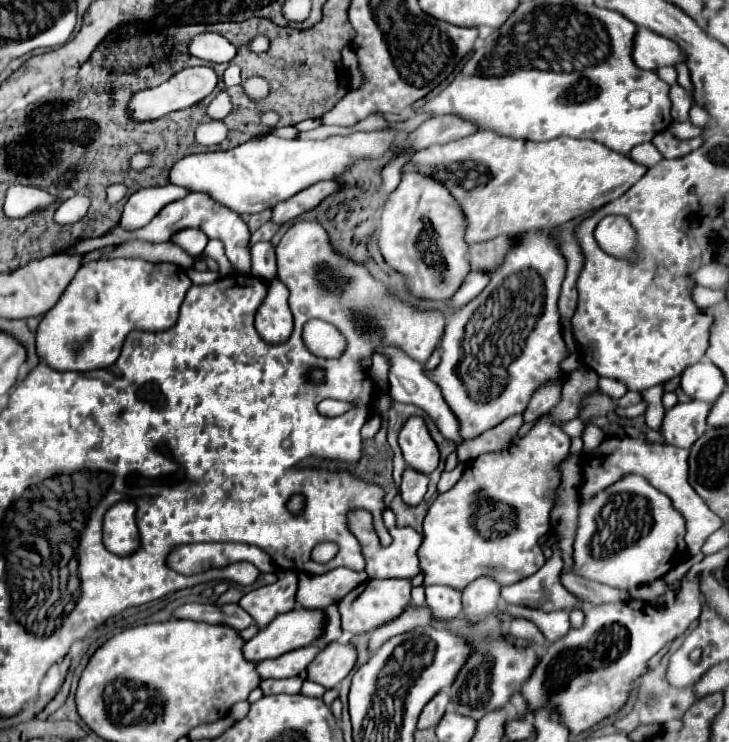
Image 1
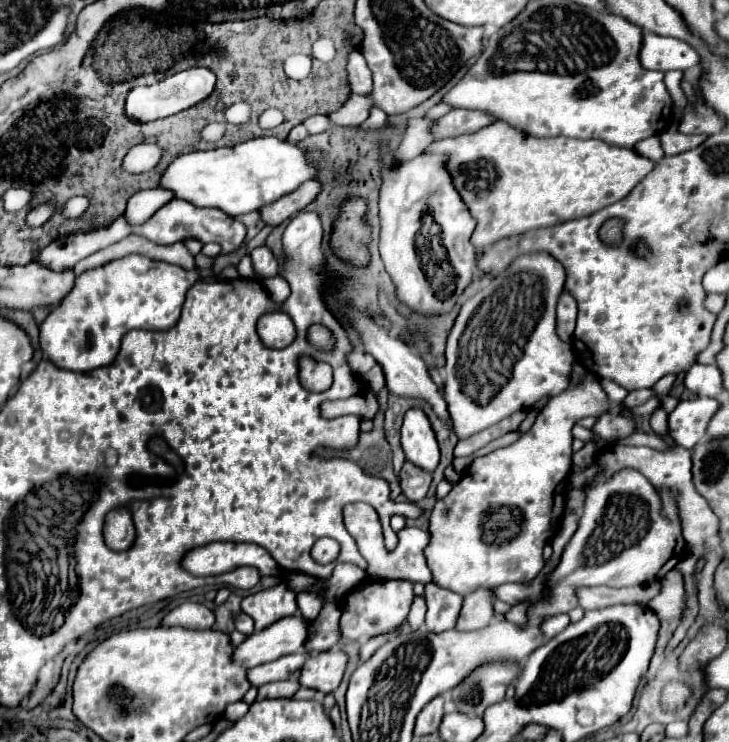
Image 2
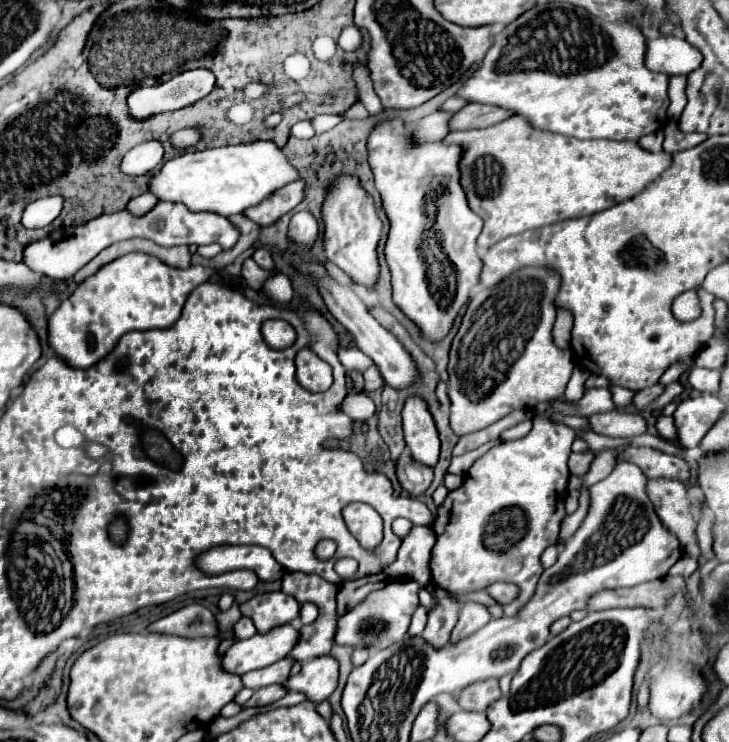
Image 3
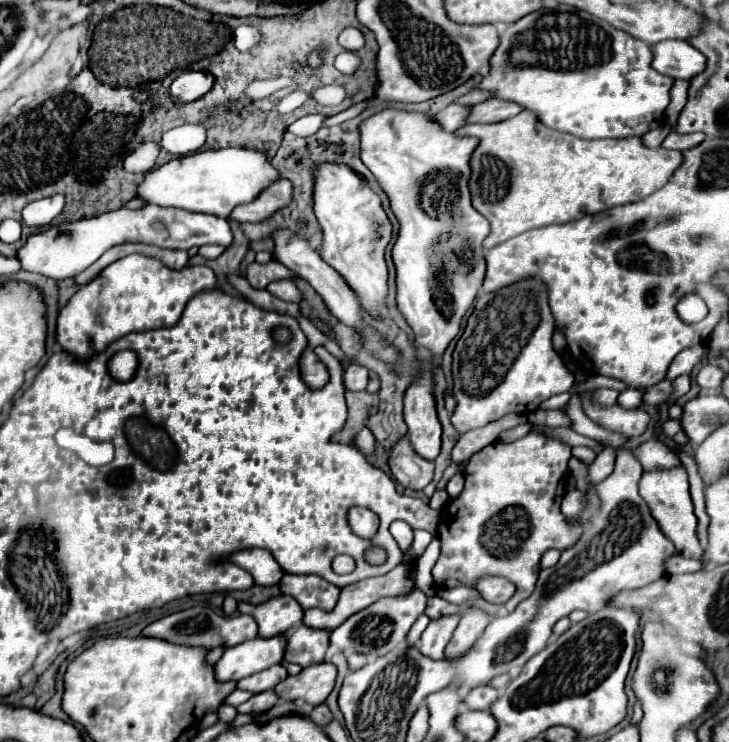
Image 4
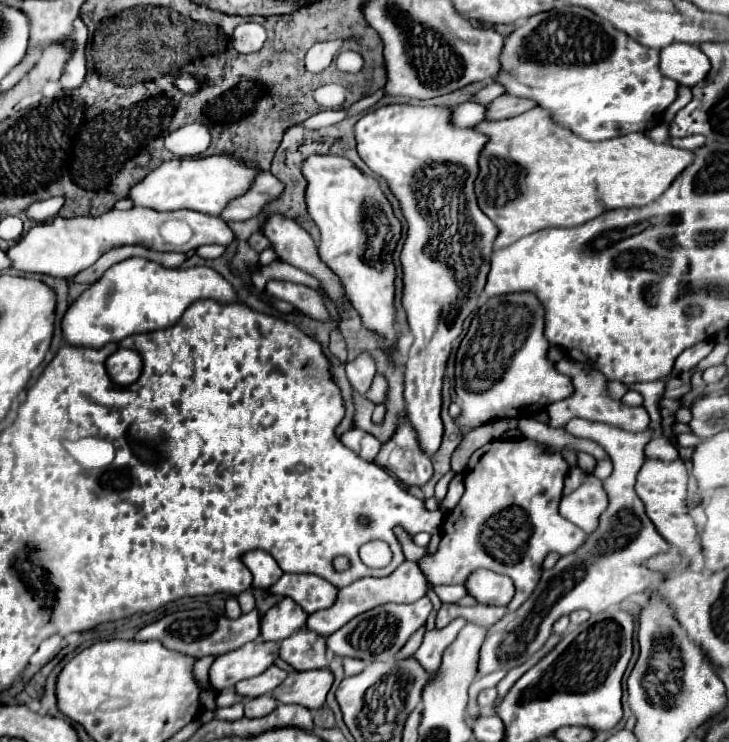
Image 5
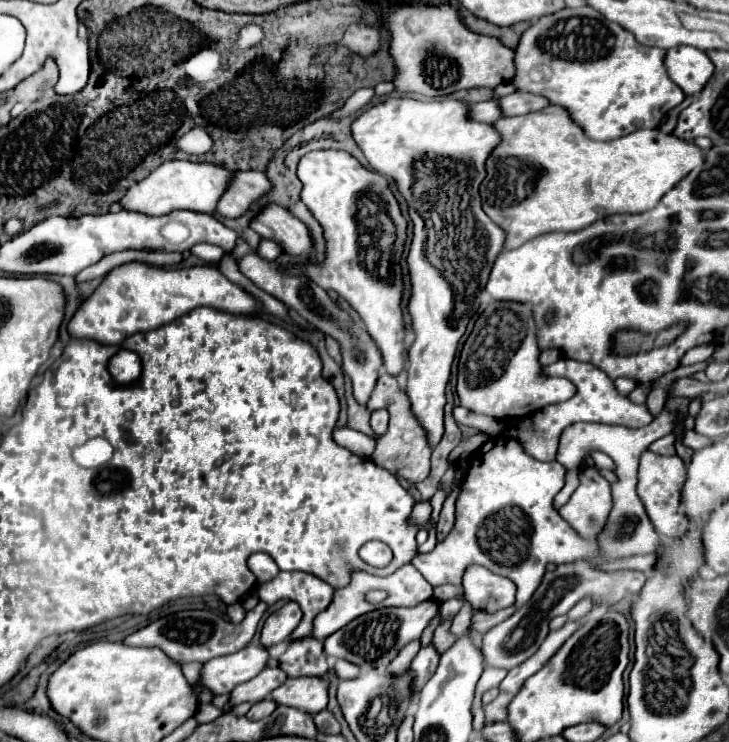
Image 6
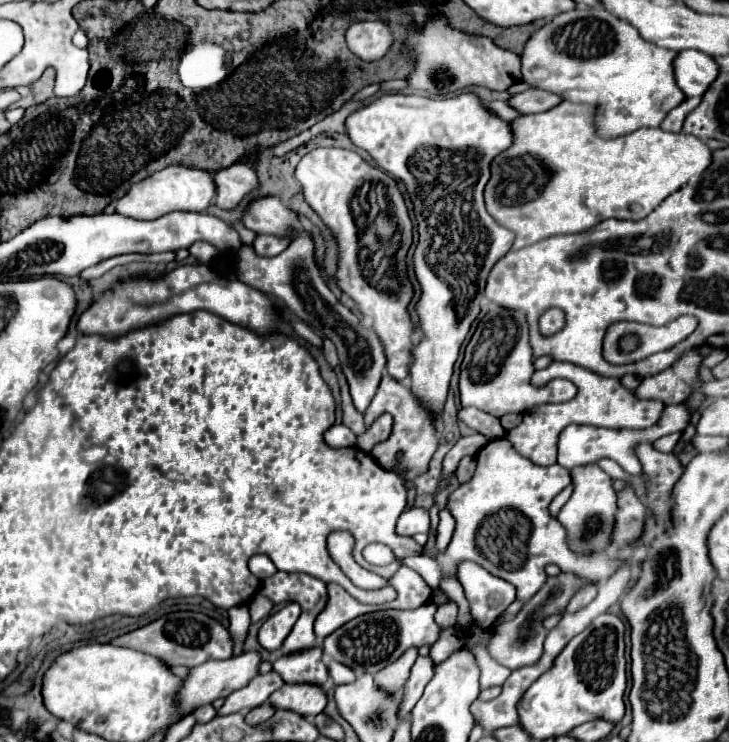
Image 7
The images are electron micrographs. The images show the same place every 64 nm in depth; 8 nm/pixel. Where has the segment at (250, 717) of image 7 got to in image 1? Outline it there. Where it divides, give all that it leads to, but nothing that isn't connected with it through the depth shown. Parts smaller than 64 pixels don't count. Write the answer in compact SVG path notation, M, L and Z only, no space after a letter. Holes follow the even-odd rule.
M282 678L282 680L264 680L260 682L264 696L268 694L298 694L302 688L302 678Z

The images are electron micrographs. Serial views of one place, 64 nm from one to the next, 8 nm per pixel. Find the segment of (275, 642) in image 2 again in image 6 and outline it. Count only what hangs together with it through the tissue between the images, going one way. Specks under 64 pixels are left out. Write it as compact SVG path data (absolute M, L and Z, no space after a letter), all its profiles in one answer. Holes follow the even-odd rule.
M246 646L234 654L214 658L200 670L198 684L192 684L194 694L200 696L200 688L208 688L214 696L230 694L238 684L258 676L268 660L268 648Z

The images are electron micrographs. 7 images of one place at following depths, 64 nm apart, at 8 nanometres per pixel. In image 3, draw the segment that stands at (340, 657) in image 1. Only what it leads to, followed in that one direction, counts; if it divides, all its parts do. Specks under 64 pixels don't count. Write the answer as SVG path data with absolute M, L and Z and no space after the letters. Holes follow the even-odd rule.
M320 656L302 664L300 674L290 676L284 684L290 692L302 692L310 702L326 700L338 686L338 662L332 656Z

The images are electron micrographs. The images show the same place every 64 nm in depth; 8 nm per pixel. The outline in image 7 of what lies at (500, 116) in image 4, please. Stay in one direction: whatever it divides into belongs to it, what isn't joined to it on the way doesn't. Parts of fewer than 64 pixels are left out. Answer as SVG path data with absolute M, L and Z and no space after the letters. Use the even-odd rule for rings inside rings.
M526 90L522 94L516 94L510 98L510 104L520 110L522 114L530 114L530 112L546 112L550 108L554 108L556 104L560 104L562 98L554 96L552 92L546 90Z

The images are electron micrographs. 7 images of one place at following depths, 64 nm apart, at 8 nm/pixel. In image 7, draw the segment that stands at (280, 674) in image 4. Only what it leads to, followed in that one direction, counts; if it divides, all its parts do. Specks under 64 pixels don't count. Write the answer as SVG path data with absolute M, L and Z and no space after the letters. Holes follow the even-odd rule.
M268 672L268 674L258 674L254 676L248 686L232 692L224 706L218 710L220 716L226 716L226 714L234 714L234 712L248 712L256 706L262 706L272 692L276 692L280 686L284 684L284 680L276 674L276 672Z

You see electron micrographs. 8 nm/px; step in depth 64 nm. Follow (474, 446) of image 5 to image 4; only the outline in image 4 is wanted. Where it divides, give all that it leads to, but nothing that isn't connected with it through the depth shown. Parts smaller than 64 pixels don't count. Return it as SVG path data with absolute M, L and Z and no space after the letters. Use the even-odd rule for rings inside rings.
M508 414L502 420L490 422L490 424L482 426L482 428L476 428L476 430L470 430L470 432L462 434L460 440L458 440L458 444L452 450L452 462L454 464L466 464L472 454L476 454L478 450L482 450L490 442L496 442L498 436L500 436L500 432L504 432L508 428L514 428L514 426L518 426L522 422L526 422L524 416L520 416L520 414Z

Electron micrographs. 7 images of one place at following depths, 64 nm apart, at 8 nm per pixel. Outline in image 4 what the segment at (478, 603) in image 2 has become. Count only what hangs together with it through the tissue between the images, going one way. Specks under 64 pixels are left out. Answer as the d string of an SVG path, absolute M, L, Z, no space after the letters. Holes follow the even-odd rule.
M466 608L460 620L460 626L456 628L450 644L446 646L446 658L456 660L456 658L462 658L466 652L470 652L470 648L476 644L478 636L482 636L488 622L490 622L490 616L480 608Z

